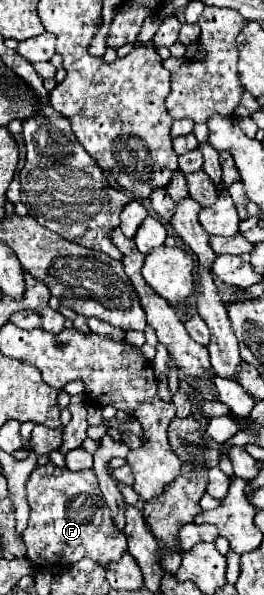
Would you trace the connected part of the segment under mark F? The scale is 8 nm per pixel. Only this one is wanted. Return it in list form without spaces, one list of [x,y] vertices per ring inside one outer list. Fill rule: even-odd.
[[[46,463],[46,465],[38,465],[32,475],[28,477],[28,493],[26,493],[26,501],[30,505],[30,519],[28,519],[28,527],[22,535],[24,545],[26,545],[26,559],[32,561],[36,567],[64,567],[68,563],[76,563],[84,557],[98,561],[104,569],[108,569],[110,561],[118,561],[124,553],[126,553],[126,537],[124,531],[114,527],[114,521],[108,513],[108,507],[104,505],[104,497],[100,497],[100,489],[98,489],[98,481],[92,469],[86,471],[70,471],[70,469],[62,469],[56,467],[54,463]]]

